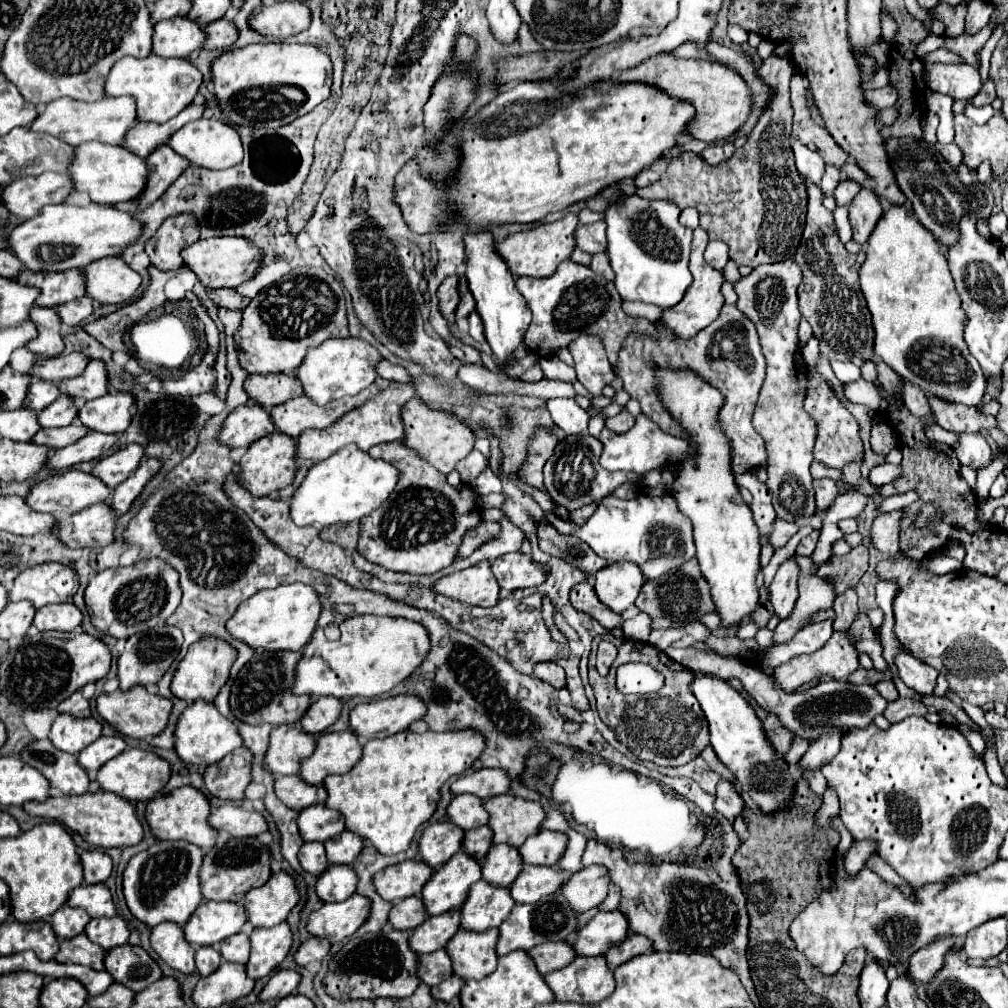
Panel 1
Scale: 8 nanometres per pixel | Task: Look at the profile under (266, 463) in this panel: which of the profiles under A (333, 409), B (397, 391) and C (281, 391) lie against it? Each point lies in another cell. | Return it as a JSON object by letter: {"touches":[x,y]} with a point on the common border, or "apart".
{"A":{"touches":[287,434]},"B":{"touches":[296,449]},"C":"apart"}

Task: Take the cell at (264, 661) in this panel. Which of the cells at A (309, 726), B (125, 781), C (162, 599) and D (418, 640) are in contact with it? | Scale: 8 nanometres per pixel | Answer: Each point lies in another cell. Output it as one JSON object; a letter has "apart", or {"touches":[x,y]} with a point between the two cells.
{"A":{"touches":[306,709]},"B":"apart","C":"apart","D":{"touches":[295,678]}}

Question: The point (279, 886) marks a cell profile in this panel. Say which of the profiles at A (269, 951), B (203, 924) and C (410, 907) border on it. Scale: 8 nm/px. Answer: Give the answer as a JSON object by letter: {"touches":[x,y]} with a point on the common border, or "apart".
{"A":{"touches":[269,927]},"B":{"touches":[245,910]},"C":"apart"}

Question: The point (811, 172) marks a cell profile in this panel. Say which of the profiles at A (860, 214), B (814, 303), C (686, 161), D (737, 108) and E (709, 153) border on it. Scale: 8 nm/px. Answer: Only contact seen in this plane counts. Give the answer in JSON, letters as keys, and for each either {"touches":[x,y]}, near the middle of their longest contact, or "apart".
{"A":"apart","B":{"touches":[812,182]},"C":{"touches":[794,162]},"D":"apart","E":"apart"}

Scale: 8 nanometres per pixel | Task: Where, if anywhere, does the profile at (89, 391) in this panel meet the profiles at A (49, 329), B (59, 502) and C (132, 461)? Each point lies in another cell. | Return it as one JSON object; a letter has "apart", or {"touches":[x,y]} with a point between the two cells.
{"A":"apart","B":"apart","C":"apart"}

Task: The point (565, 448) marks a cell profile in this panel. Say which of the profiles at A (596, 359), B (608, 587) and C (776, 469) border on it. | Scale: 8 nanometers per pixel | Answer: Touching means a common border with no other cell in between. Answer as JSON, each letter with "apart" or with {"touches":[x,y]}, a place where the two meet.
{"A":"apart","B":"apart","C":"apart"}

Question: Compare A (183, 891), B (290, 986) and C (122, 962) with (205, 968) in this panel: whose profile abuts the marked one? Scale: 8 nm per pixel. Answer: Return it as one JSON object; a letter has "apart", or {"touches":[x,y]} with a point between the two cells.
{"A":"apart","B":"apart","C":"apart"}

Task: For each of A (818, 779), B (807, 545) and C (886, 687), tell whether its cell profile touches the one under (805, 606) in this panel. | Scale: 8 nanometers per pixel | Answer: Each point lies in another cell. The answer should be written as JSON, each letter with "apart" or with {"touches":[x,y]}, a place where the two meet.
{"A":"apart","B":{"touches":[803,555]},"C":"apart"}

